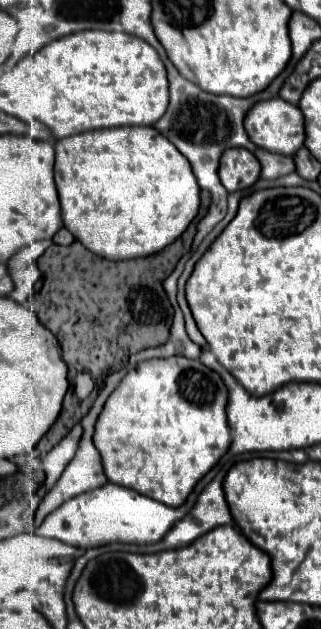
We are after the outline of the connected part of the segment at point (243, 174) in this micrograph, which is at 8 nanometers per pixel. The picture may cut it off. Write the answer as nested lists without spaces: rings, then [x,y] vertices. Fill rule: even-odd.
[[[231,148],[223,152],[221,156],[221,168],[219,168],[219,178],[221,184],[227,188],[227,192],[237,192],[245,190],[251,184],[257,182],[261,174],[261,164],[245,148]]]

